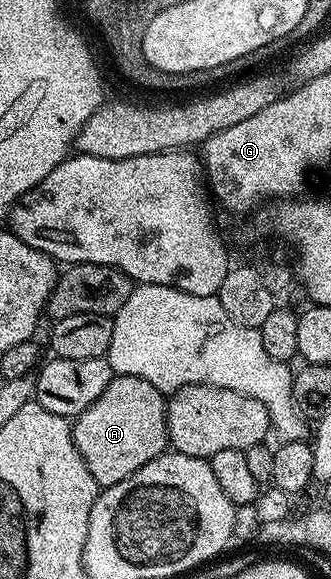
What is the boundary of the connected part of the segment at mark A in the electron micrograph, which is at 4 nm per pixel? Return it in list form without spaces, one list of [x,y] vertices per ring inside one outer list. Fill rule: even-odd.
[[[112,375],[109,386],[80,416],[74,417],[73,442],[100,489],[125,482],[141,466],[168,451],[167,400],[145,378]]]

